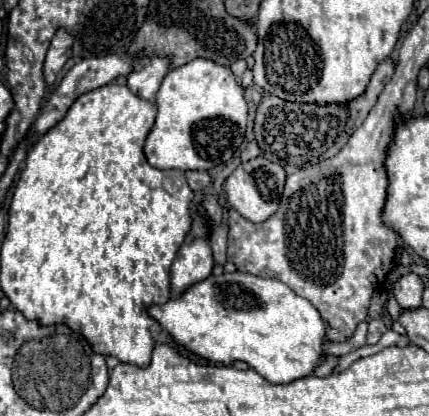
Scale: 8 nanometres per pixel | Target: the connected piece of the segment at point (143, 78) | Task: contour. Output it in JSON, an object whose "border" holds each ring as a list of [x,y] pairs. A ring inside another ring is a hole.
{"border":[[[153,57],[143,67],[137,67],[135,71],[131,71],[127,75],[127,87],[137,97],[153,101],[167,71],[169,71],[169,61],[165,61],[161,57]]]}

